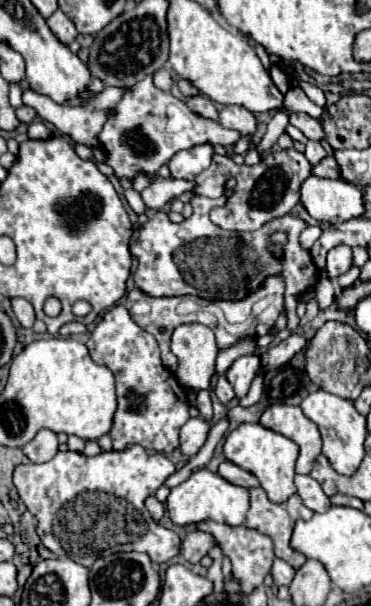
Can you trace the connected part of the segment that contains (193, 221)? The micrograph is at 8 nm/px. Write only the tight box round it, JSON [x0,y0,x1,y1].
[130,195,320,329]

